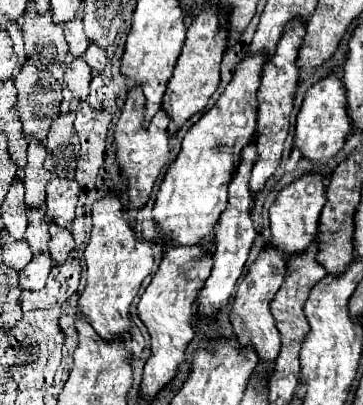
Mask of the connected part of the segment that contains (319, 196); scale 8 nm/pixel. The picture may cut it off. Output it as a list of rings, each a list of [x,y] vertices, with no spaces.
[[[309,171],[301,177],[297,177],[295,181],[291,181],[289,185],[285,185],[277,197],[275,203],[269,209],[269,217],[271,217],[271,243],[281,247],[285,253],[293,255],[293,253],[301,253],[305,251],[305,247],[309,247],[315,241],[317,235],[317,227],[319,227],[319,215],[323,209],[325,199],[325,187],[327,187],[327,177],[317,173],[317,171]]]

